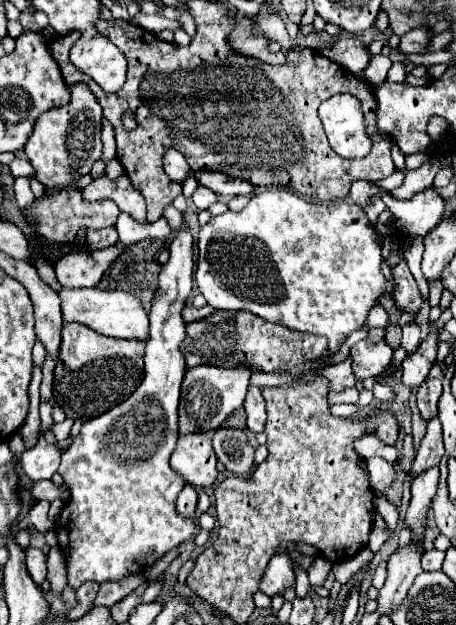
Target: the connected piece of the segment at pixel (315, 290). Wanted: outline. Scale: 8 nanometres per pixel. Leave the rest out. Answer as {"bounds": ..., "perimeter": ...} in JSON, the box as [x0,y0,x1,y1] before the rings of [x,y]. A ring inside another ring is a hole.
{"bounds":[195,189,385,351],"perimeter":[[[283,189],[263,191],[253,195],[243,211],[227,211],[219,217],[211,217],[199,231],[197,247],[199,261],[195,281],[213,309],[243,309],[265,321],[287,325],[289,329],[323,335],[329,339],[333,351],[365,323],[369,309],[373,309],[381,293],[385,293],[385,277],[379,267],[381,249],[375,239],[375,229],[369,225],[363,209],[355,203],[323,205],[309,203]]]}

